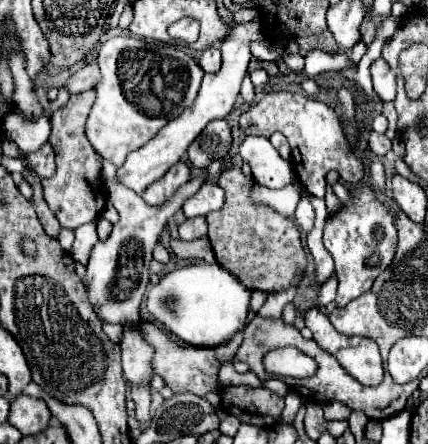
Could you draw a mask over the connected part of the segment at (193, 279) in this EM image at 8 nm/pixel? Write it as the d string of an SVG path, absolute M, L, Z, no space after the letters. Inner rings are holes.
M196 262L162 276L148 292L146 310L158 324L186 344L214 348L242 330L250 312L250 294L252 292L242 288L242 284L220 264Z

